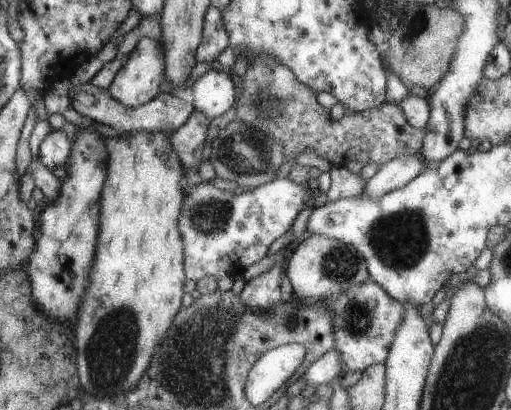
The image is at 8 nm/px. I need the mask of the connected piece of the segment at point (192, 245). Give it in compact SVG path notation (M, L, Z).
M287 177L272 180L250 191L219 190L208 182L201 182L191 189L186 187L185 208L179 216L180 235L183 237L185 278L199 280L205 275L216 280L225 274L232 278L241 274L245 266L253 264L266 255L267 247L275 238L290 230L295 218L305 206L317 206L315 198L318 191L310 184L294 183Z

